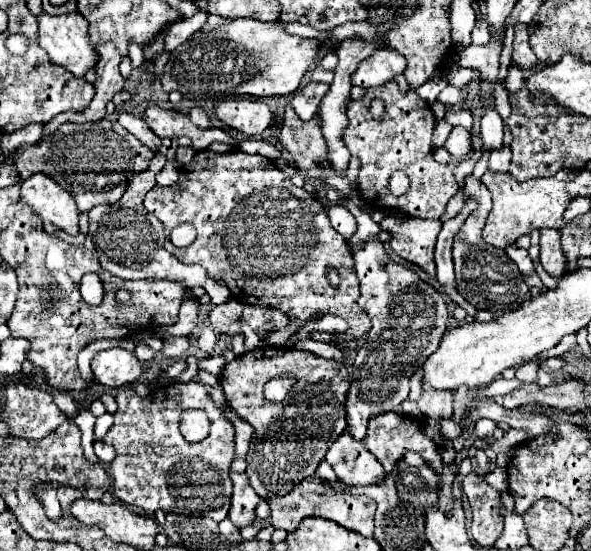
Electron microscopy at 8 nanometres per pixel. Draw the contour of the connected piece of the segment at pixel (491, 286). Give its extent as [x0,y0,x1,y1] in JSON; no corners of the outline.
[453,174,529,314]

